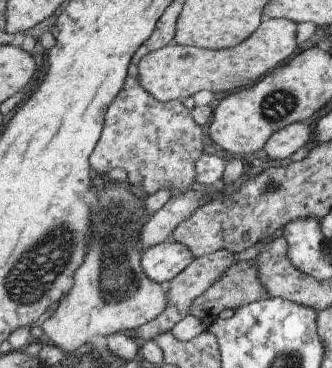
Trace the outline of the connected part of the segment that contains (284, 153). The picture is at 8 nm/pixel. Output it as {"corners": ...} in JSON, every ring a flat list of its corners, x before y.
{"corners":[[296,122,278,130,268,140,264,150,270,159,284,160,308,144,312,135,312,130,306,122]]}

